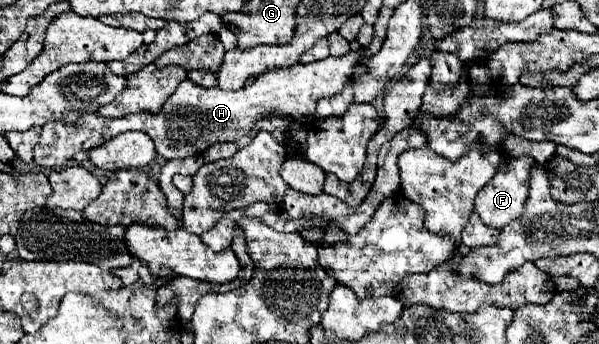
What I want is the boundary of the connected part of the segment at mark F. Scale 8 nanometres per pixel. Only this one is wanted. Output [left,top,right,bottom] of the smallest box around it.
[475,156,533,230]

